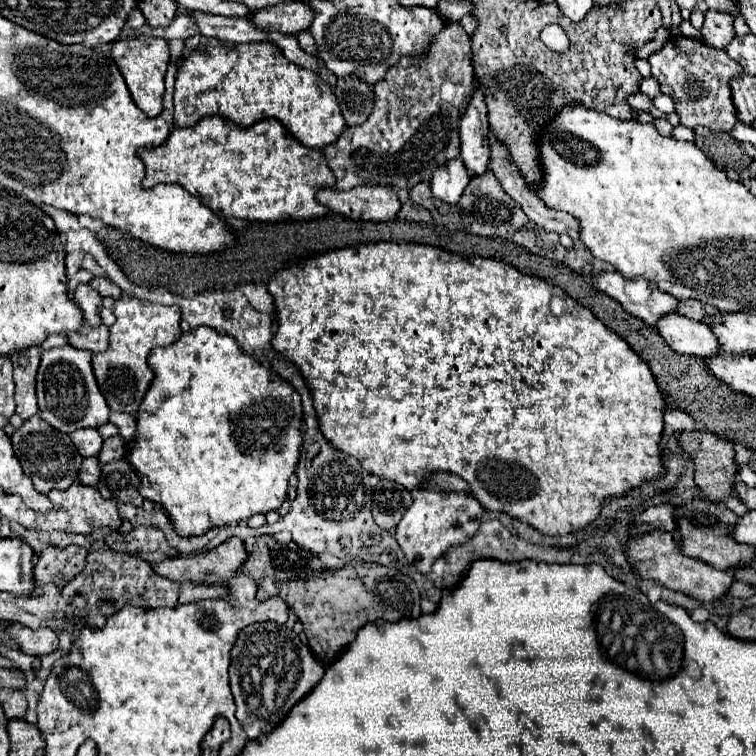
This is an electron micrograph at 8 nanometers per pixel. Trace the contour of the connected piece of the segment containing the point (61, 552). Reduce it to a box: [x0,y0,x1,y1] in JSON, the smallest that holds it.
[34,545,88,587]

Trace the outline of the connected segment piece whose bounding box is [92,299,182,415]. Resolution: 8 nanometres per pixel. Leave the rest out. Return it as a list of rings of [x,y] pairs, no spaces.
[[[124,299],[116,301],[112,313],[116,315],[116,323],[110,327],[110,347],[104,353],[96,353],[92,357],[94,375],[98,387],[112,411],[136,413],[154,375],[148,365],[148,355],[154,347],[164,347],[182,335],[180,329],[180,311],[178,307],[166,307],[158,303]]]

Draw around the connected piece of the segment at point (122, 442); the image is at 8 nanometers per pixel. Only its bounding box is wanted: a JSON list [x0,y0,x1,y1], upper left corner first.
[98,435,128,465]

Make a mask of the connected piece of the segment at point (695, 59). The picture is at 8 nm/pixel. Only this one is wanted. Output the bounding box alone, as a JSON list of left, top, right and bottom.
[648,37,742,133]

